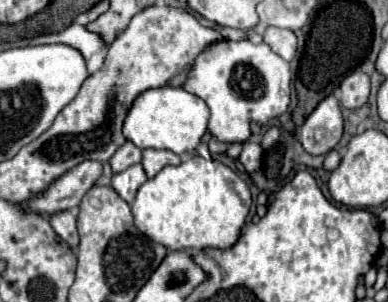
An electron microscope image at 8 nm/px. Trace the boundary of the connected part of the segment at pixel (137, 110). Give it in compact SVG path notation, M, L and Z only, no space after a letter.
M161 86L143 92L133 102L123 124L123 134L127 140L131 140L135 146L143 150L153 148L153 150L171 150L175 154L185 154L193 152L199 146L201 138L207 132L207 120L209 120L209 108L199 96L183 88Z

